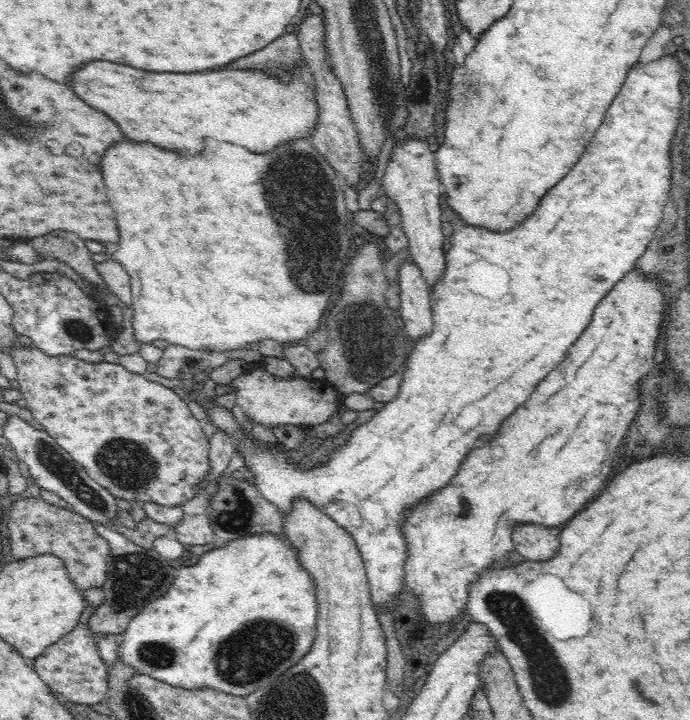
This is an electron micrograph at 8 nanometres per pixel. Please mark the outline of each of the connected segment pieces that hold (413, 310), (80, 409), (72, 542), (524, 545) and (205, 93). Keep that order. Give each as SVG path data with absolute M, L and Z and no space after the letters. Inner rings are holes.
M406 258L398 268L401 309L405 334L414 339L432 332L432 305L428 281L422 269L413 260Z
M13 347L11 357L18 366L18 384L20 390L24 392L26 404L30 408L30 412L34 414L34 418L48 430L48 434L60 448L73 459L73 462L79 464L86 470L86 473L97 484L100 484L105 490L108 490L115 498L128 501L141 501L142 503L154 503L160 506L176 507L195 498L199 493L199 484L207 477L210 471L209 450L210 443L204 435L203 422L199 421L192 415L190 409L186 405L186 399L180 398L172 389L164 388L163 385L148 381L142 375L128 372L118 363L110 362L84 362L83 359L72 357L72 355L54 356L44 354L38 347Z
M20 500L14 508L5 514L2 520L12 532L14 554L20 559L52 555L60 558L69 574L69 580L77 590L87 591L102 587L108 574L107 556L110 545L96 532L95 527L86 517L76 512L64 510L46 504L44 500Z
M524 523L524 526L516 526L516 534L513 534L514 549L526 560L544 561L558 552L558 538L550 528Z
M90 62L72 78L70 88L88 106L112 116L128 138L148 140L182 154L202 150L204 138L266 152L278 144L302 139L302 132L314 130L319 118L319 108L314 106L306 82L288 88L254 72L152 74L112 62ZM150 118L152 130L146 130Z

